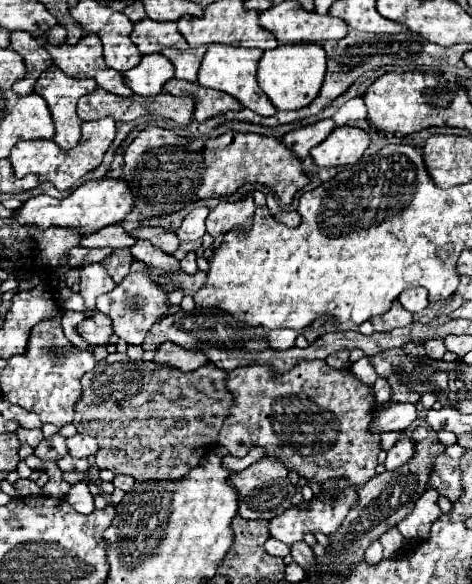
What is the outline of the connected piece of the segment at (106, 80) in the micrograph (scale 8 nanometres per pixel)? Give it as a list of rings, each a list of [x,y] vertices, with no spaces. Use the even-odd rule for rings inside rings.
[[[83,35],[77,45],[47,45],[53,63],[71,77],[91,77],[99,87],[121,97],[129,97],[131,89],[123,83],[123,75],[103,61],[103,47],[97,35]]]

